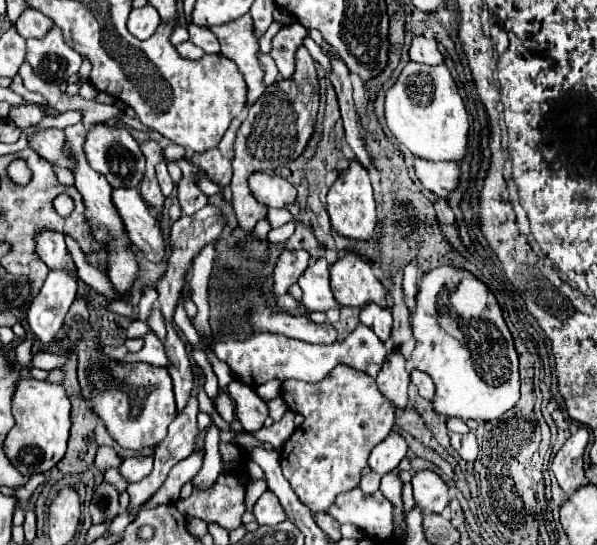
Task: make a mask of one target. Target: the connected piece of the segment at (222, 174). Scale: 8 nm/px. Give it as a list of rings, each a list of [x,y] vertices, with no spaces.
[[[235,118],[235,122],[231,122],[227,134],[219,142],[219,144],[223,144],[223,150],[221,148],[213,148],[209,152],[193,154],[193,156],[187,158],[191,166],[199,168],[221,190],[225,190],[231,184],[233,172],[231,164],[231,158],[233,158],[233,140],[235,140],[235,132],[237,132],[239,124],[241,124],[241,118]]]

